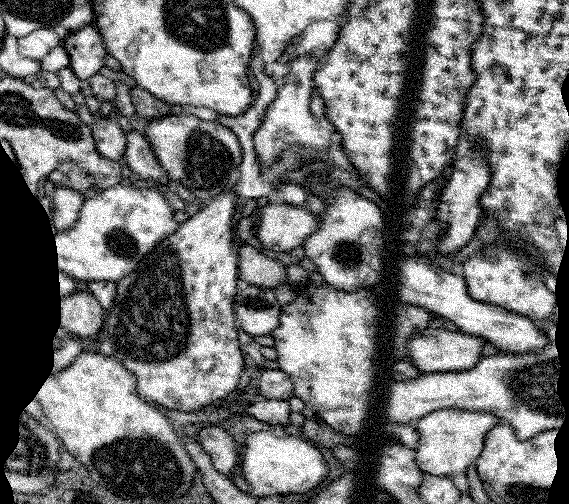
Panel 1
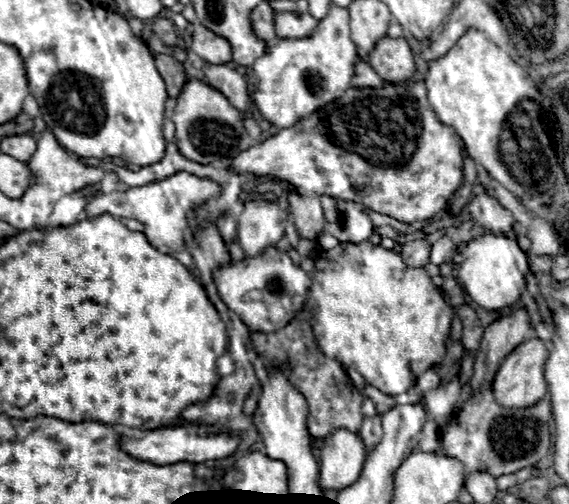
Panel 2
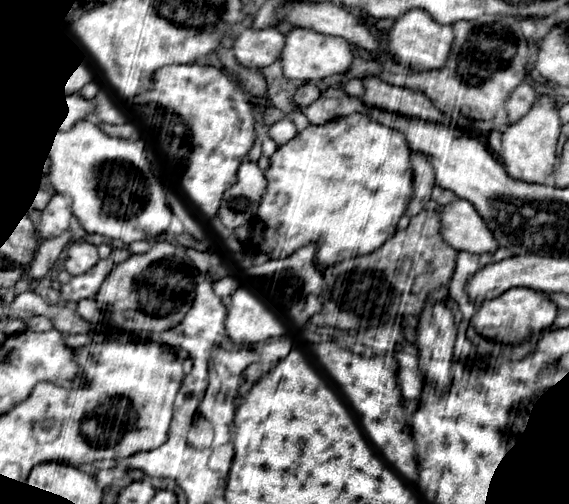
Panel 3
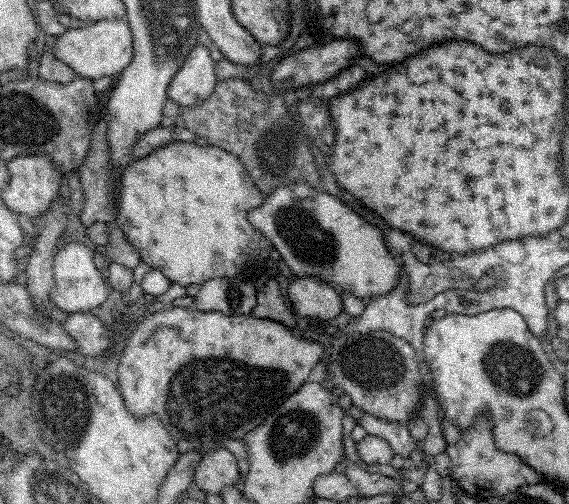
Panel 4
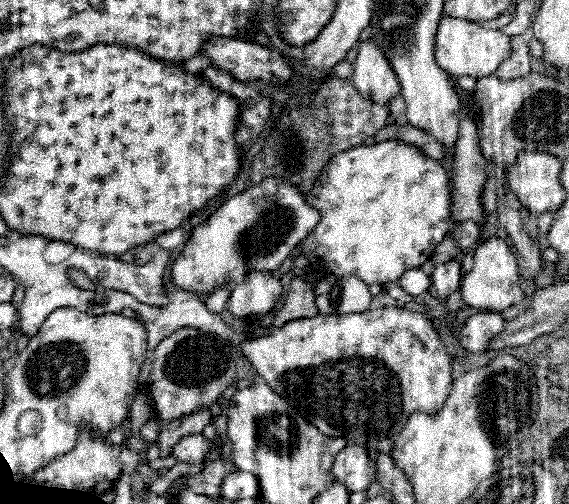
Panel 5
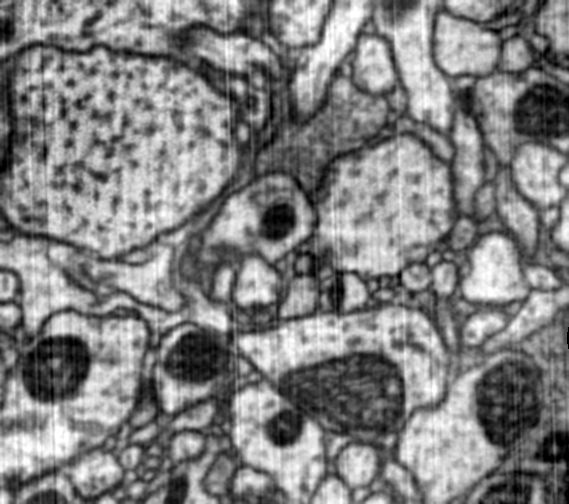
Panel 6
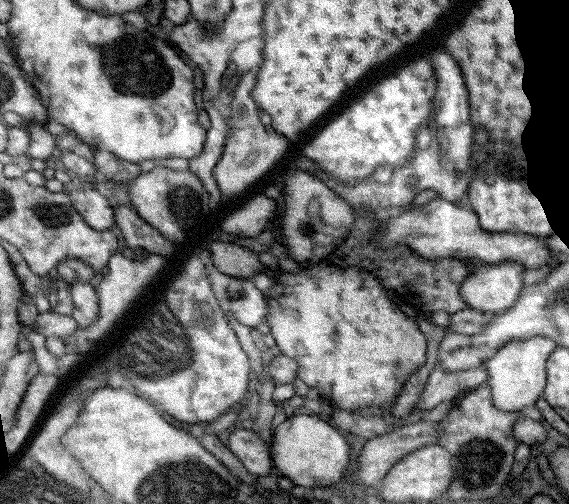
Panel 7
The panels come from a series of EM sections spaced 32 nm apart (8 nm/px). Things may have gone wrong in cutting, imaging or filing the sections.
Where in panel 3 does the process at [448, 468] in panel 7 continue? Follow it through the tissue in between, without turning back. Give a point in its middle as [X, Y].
[420, 44]

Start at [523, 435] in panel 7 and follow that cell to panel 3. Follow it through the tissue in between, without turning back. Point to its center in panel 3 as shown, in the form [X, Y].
[521, 101]

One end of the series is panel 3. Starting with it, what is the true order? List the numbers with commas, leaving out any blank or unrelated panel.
3, 4, 5, 6, 1, 2, 7

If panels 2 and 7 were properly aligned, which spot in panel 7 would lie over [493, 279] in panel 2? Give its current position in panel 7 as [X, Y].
[315, 451]

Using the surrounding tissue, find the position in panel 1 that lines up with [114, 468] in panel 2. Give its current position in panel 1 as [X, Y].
[506, 131]

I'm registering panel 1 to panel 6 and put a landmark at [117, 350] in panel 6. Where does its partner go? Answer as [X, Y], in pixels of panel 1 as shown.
[212, 80]

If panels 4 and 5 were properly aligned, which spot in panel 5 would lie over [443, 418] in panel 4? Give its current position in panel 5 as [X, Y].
[125, 418]

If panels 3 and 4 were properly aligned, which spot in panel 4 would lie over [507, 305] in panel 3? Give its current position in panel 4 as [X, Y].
[252, 18]

